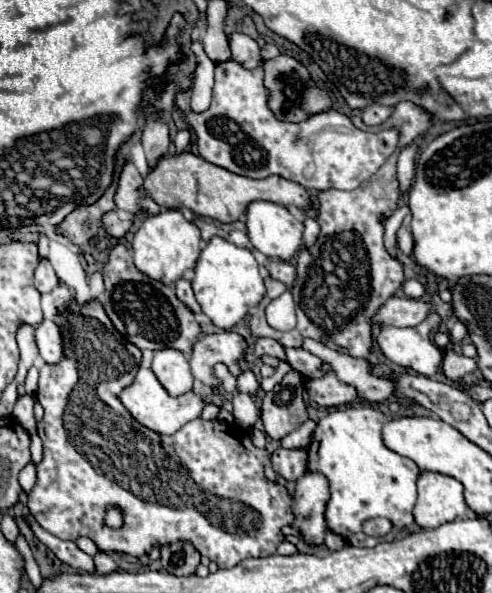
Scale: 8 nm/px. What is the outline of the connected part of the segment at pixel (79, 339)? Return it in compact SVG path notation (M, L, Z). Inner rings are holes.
M95 298L83 306L65 310L57 316L57 326L61 328L65 344L65 360L59 364L45 364L39 370L37 400L45 410L39 422L43 460L37 466L37 484L27 504L35 520L61 540L75 542L87 536L101 552L123 552L137 558L151 548L161 548L177 540L193 542L201 556L217 562L219 568L233 568L245 558L275 554L277 546L285 540L281 528L293 522L293 514L291 496L285 486L271 482L263 474L269 452L255 448L247 432L237 432L221 420L207 422L203 418L195 418L195 450L191 450L191 424L189 430L185 426L175 436L165 436L163 444L161 434L139 424L119 400L121 390L135 382L141 350L133 344L127 346L127 338L115 330L103 304ZM107 474L119 474L119 482ZM109 508L119 508L123 514L123 526L117 530L103 522Z

